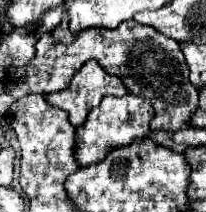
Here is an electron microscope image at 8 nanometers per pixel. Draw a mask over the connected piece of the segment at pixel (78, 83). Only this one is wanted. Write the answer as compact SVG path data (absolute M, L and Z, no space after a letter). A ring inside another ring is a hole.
M86 61L74 75L74 79L68 83L66 89L48 95L48 103L66 111L70 115L70 123L74 127L80 127L88 113L100 105L104 95L124 97L128 89L124 87L122 79L118 75L110 75L98 67L94 61Z

